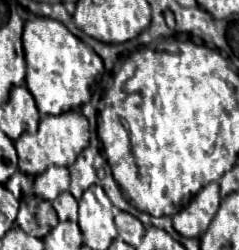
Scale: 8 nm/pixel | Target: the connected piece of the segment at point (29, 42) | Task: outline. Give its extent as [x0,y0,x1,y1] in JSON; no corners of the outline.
[23,18,103,114]

